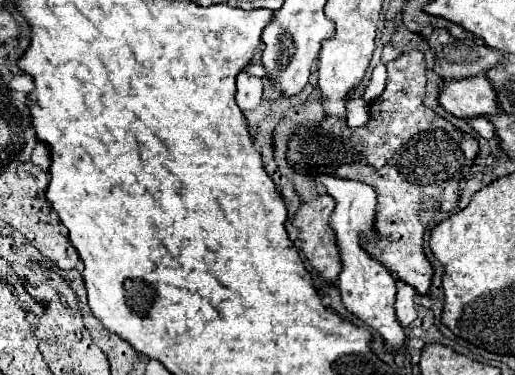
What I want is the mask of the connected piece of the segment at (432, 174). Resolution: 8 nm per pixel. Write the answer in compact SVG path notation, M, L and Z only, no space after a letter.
M409 51L397 57L395 61L387 63L387 85L385 91L369 105L369 121L359 127L351 129L347 123L339 117L325 117L315 131L307 131L303 135L303 127L293 129L293 137L289 139L287 147L287 161L289 165L299 173L309 173L309 165L313 165L313 171L321 171L325 167L325 173L337 175L341 179L353 179L367 183L377 193L377 213L375 213L375 241L363 241L363 249L367 253L373 253L373 257L385 265L397 279L411 285L417 293L427 293L433 277L433 267L427 261L423 253L423 233L429 221L441 213L441 211L453 211L459 201L459 181L467 175L471 169L479 145L477 141L457 131L447 119L439 117L437 113L429 111L423 105L425 97L425 61L421 51Z

